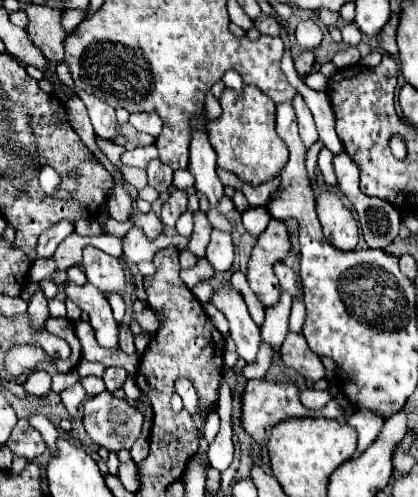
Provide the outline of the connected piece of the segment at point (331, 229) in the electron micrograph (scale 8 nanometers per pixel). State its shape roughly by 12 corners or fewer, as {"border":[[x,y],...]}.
{"border":[[319,193],[317,215],[333,247],[353,251],[355,219],[335,193]]}

